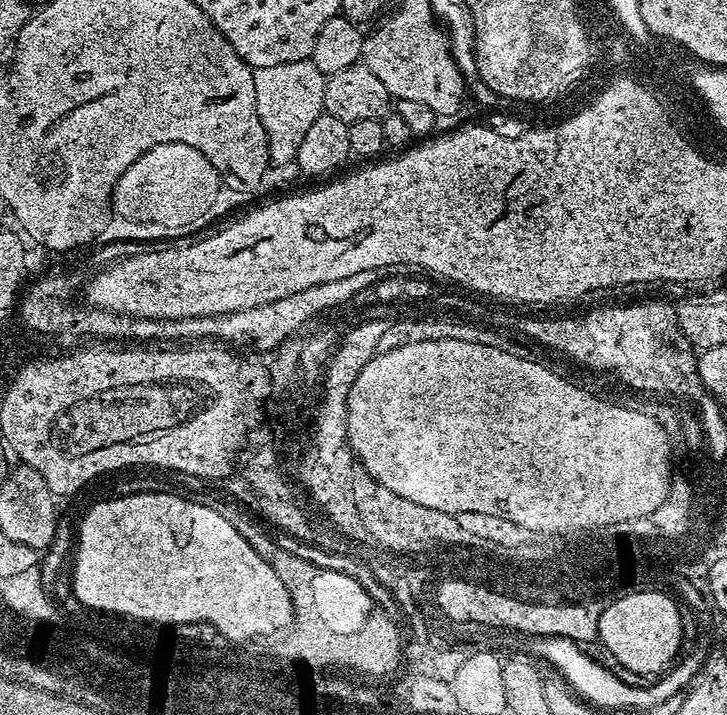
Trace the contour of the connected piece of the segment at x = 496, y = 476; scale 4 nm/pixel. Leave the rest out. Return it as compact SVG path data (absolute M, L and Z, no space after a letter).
M469 340L410 342L410 346L380 352L362 369L350 390L348 442L362 463L381 476L383 483L398 488L400 492L416 492L420 500L432 496L440 508L476 508L476 504L496 502L500 513L509 514L512 520L520 520L520 524L528 524L528 528L549 530L580 528L580 524L604 524L605 518L616 516L635 516L662 494L662 478L670 462L670 457L664 453L664 436L660 436L644 416L636 416L636 410L619 412L616 402L599 400L599 395L590 394L586 387L576 387L557 372L534 360L523 360L506 350Z

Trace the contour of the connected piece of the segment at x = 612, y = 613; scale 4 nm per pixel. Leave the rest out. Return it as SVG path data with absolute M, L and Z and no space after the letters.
M628 590L625 596L609 599L604 609L599 609L597 615L598 644L601 644L614 659L620 668L630 671L636 668L639 672L652 671L652 668L664 664L668 656L672 656L672 648L676 648L676 615L681 611L664 592L652 592L656 590Z

